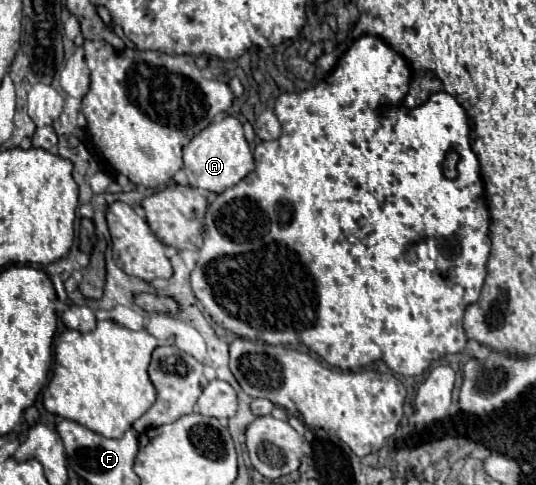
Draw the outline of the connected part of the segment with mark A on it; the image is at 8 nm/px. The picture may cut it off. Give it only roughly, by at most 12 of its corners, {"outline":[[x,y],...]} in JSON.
{"outline":[[236,117],[184,147],[188,183],[222,193],[254,171]]}

